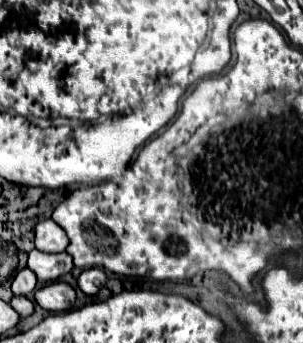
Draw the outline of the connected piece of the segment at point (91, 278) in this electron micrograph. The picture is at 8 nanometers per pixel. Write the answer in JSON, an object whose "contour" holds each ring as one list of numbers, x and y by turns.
{"contour":[[87,268,87,270,83,270,79,274,77,284,79,284,79,288,85,294,91,296,91,294,97,294,101,290,101,286,105,284,105,280,107,280,107,276,105,276,105,272,101,268]]}

